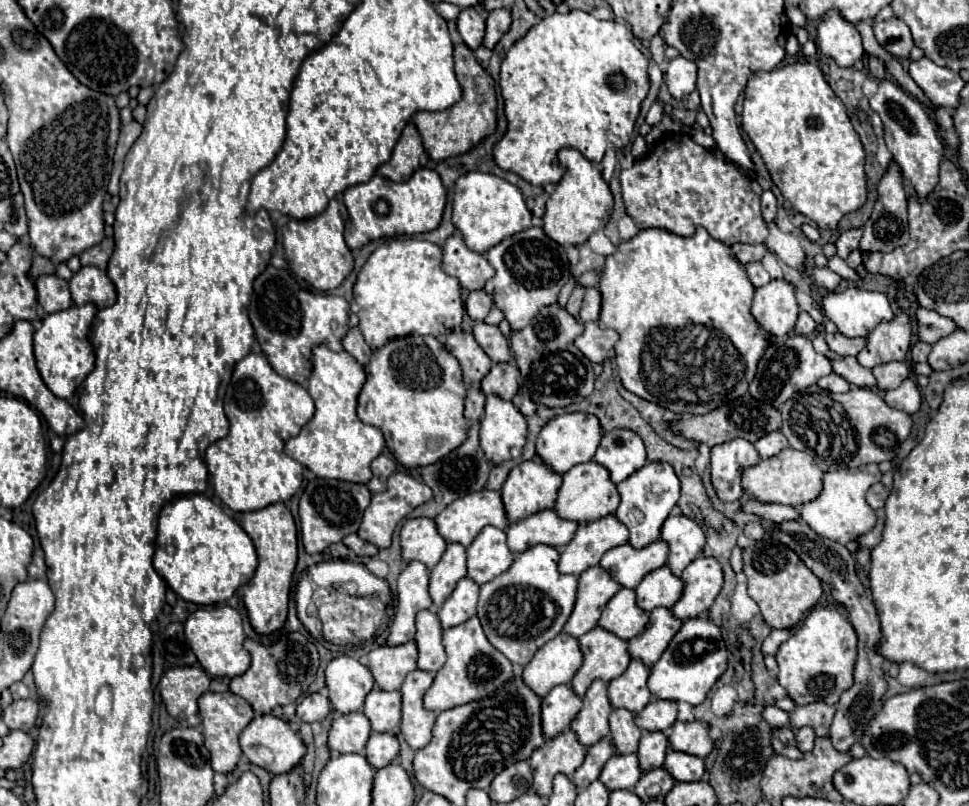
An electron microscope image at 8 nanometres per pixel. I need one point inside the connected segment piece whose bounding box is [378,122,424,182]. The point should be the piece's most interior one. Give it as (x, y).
(405, 158)

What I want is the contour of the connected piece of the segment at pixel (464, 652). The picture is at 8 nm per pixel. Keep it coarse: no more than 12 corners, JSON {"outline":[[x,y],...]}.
{"outline":[[476,616],[444,630],[448,660],[424,694],[434,714],[514,676]]}

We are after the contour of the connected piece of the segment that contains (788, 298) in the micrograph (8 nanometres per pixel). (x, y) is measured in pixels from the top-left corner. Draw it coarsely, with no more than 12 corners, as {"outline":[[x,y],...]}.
{"outline":[[772,280],[756,288],[752,316],[770,336],[794,330],[794,286]]}

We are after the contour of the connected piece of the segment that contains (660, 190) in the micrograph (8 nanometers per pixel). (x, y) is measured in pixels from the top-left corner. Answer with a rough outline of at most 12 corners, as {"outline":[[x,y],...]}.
{"outline":[[688,134],[620,184],[638,228],[758,244],[760,196]]}

